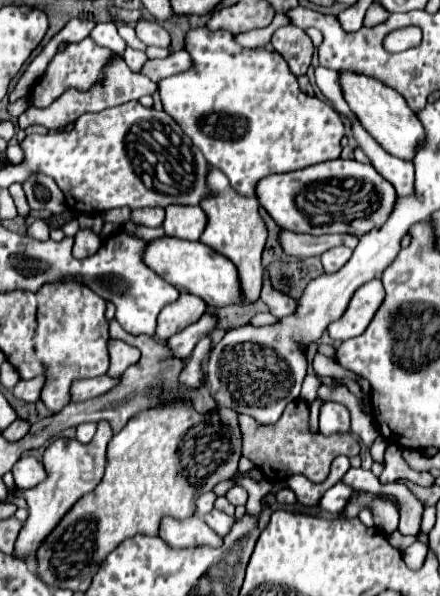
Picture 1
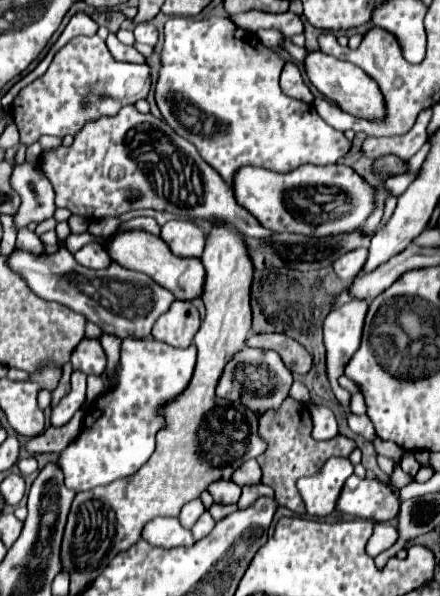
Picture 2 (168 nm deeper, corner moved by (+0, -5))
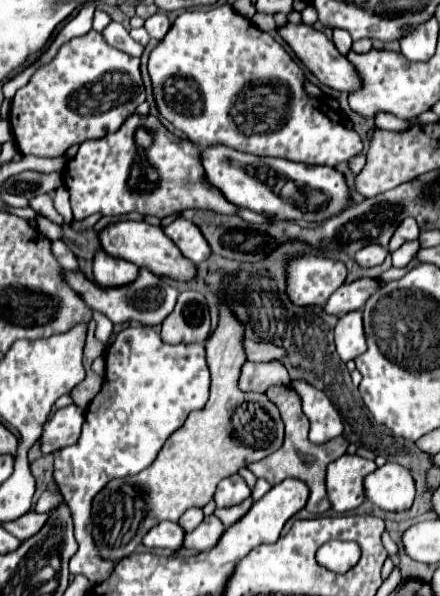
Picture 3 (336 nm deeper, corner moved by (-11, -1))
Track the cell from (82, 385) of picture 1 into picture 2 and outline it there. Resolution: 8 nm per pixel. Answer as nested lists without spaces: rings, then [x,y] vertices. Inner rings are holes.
[[[73,372],[71,376],[71,392],[51,410],[51,426],[59,428],[65,426],[73,414],[79,410],[79,406],[85,402],[85,374]]]

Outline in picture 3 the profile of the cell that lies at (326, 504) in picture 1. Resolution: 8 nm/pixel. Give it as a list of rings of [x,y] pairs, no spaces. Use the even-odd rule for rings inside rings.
[[[386,462],[364,478],[366,500],[388,512],[404,512],[414,502],[414,480],[410,470]]]

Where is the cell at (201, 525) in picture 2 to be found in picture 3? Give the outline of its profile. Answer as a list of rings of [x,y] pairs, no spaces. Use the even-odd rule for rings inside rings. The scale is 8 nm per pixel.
[[[210,514],[210,516],[206,516],[202,520],[202,524],[194,532],[190,532],[186,536],[184,546],[192,548],[192,550],[210,550],[218,542],[218,538],[224,532],[224,528],[226,526],[214,514]]]

